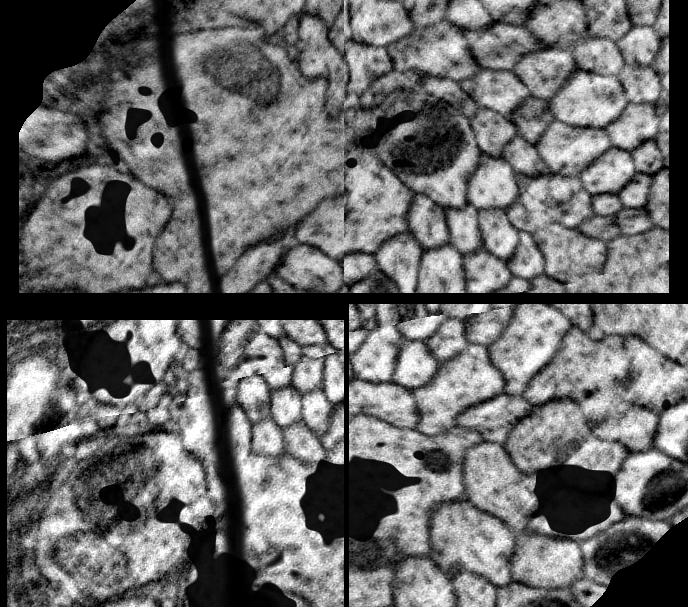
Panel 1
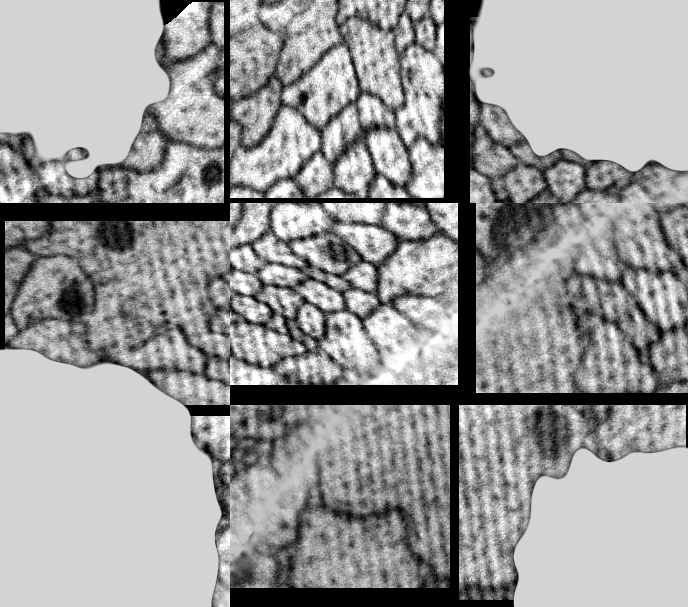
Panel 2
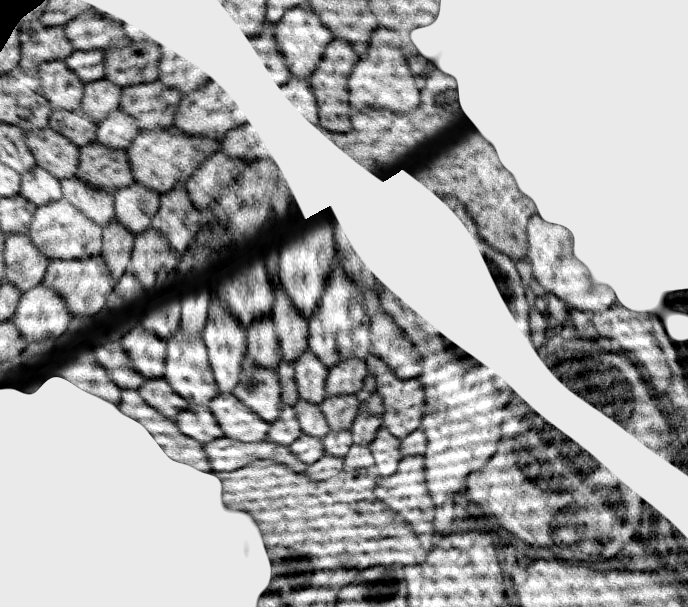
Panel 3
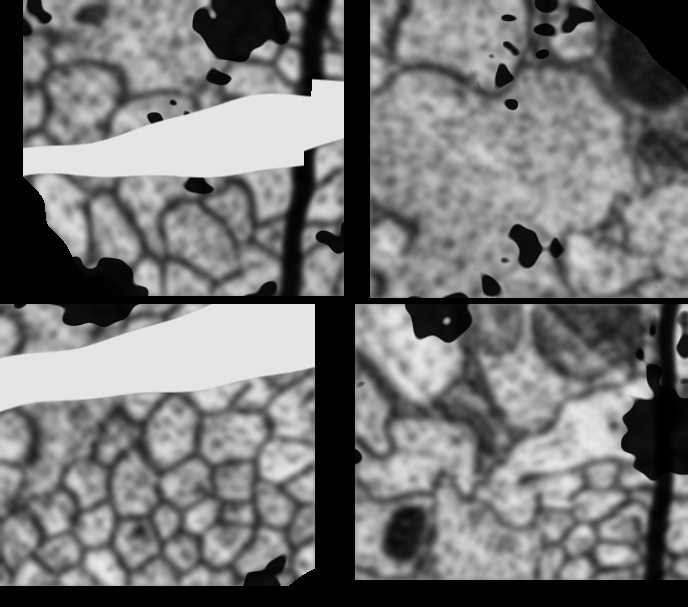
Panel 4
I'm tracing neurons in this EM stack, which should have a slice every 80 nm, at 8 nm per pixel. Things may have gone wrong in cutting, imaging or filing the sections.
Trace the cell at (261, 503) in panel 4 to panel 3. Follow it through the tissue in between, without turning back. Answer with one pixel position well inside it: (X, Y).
(88, 31)

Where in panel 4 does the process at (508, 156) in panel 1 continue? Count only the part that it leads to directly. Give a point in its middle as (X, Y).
(19, 536)

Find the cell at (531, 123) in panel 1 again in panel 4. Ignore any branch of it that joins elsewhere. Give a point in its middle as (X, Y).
(60, 552)

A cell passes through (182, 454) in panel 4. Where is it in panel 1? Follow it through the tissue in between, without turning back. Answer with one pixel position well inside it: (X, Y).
(372, 19)

